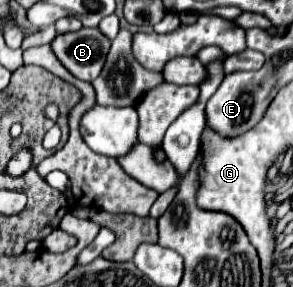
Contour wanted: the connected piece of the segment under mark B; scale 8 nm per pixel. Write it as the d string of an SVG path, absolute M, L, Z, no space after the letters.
M80 28L78 32L58 34L50 48L72 76L92 82L104 66L110 40L98 28Z

